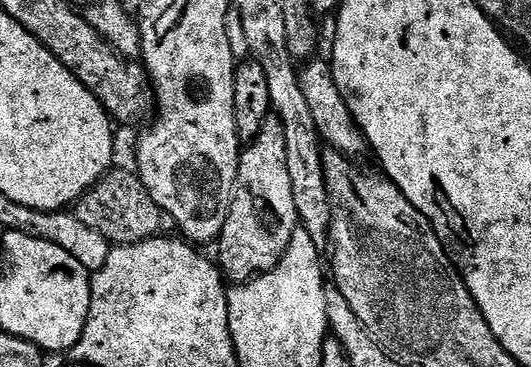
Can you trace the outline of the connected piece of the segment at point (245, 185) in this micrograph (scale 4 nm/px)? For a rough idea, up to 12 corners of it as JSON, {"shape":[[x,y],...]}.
{"shape":[[276,114],[248,141],[219,237],[219,267],[247,284],[299,226]]}

